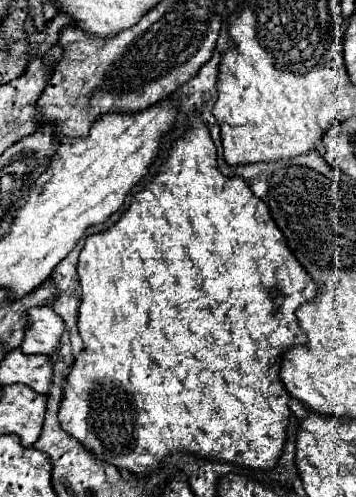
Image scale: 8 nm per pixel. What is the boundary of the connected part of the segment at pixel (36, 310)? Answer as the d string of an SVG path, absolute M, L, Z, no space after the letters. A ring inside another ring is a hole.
M47 305L33 307L27 311L27 323L29 325L25 329L25 337L19 349L25 355L53 353L65 331L65 323L59 319L59 315L55 315L55 311Z

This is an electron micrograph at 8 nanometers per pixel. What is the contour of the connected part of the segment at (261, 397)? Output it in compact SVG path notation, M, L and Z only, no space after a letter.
M199 117L187 119L187 131L183 137L173 141L171 151L161 165L161 171L149 181L131 201L129 209L119 217L115 225L109 229L89 235L87 243L79 255L79 317L77 327L83 339L83 349L75 357L71 371L65 379L65 391L59 407L61 427L79 439L85 447L89 447L103 461L113 463L117 469L125 469L129 473L149 473L143 463L163 463L163 459L173 451L195 453L203 459L211 461L229 461L235 465L251 467L251 469L271 469L277 465L283 443L287 439L285 427L289 423L289 393L285 391L279 379L279 357L285 349L293 345L305 345L307 337L301 331L295 311L299 305L307 303L317 295L317 283L309 277L309 273L301 267L295 255L289 251L287 241L275 221L269 215L269 209L263 199L257 199L245 179L233 175L227 177L217 169L215 161L215 145L209 137L205 123Z

